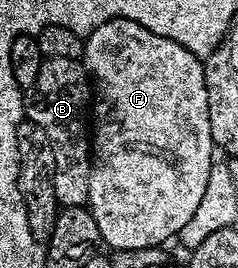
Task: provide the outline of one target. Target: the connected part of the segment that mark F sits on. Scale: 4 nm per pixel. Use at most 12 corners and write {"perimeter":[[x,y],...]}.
{"perimeter":[[129,20],[100,96],[87,209],[112,250],[167,245],[214,163],[201,57]]}

